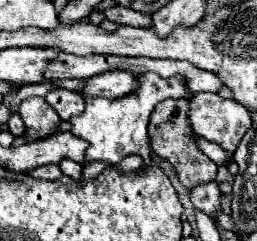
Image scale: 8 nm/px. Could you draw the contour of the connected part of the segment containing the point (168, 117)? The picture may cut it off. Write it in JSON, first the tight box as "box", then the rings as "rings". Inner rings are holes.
{"box":[147,100,217,190],"rings":[[[163,100],[157,104],[157,108],[151,114],[151,122],[147,128],[147,136],[149,136],[149,146],[151,152],[167,162],[171,162],[173,170],[177,172],[177,178],[181,182],[183,188],[193,190],[199,184],[207,184],[211,180],[215,180],[217,174],[217,164],[211,162],[191,140],[193,132],[191,126],[187,122],[187,112],[189,112],[189,100]]]}

